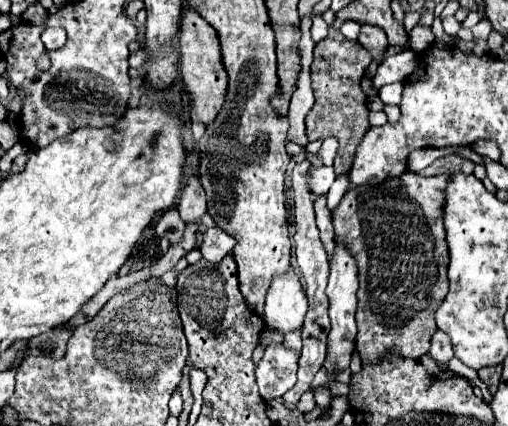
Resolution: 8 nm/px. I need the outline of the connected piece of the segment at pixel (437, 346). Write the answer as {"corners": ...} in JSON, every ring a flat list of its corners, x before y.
{"corners":[[435,331,433,339,431,339,429,355,431,355,439,365,445,365,445,363,451,359,451,355,453,355,453,347,451,347,449,337,447,337,443,331]]}

